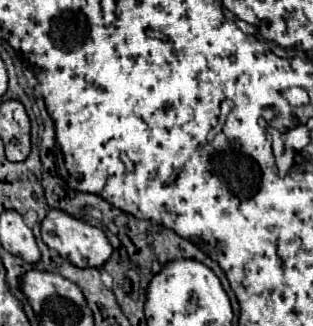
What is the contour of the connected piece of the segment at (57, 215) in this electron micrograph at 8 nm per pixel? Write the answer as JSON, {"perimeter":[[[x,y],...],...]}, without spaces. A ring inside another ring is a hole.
{"perimeter":[[[62,210],[48,212],[48,216],[42,222],[42,240],[48,248],[56,250],[64,260],[68,260],[78,268],[100,268],[112,256],[112,246],[100,228],[86,224],[84,220],[72,218]]]}

